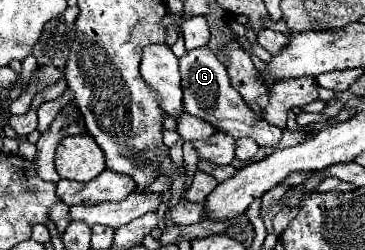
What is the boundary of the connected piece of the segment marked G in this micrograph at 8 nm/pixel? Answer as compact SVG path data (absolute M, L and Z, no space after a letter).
M209 46L187 50L179 58L181 86L183 86L183 106L185 112L213 124L219 132L225 132L233 138L249 136L259 146L277 146L281 140L281 128L267 124L263 118L257 118L255 112L245 104L241 94L231 86L225 64L213 54Z

